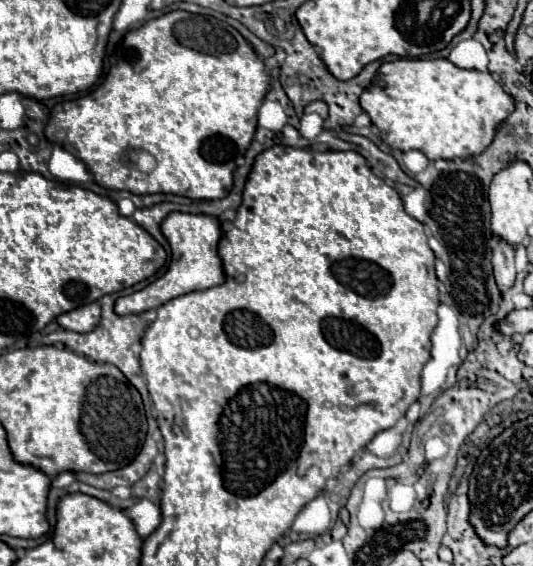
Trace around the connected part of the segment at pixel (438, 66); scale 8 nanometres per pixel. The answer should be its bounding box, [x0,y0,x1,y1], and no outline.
[361,58,515,160]

